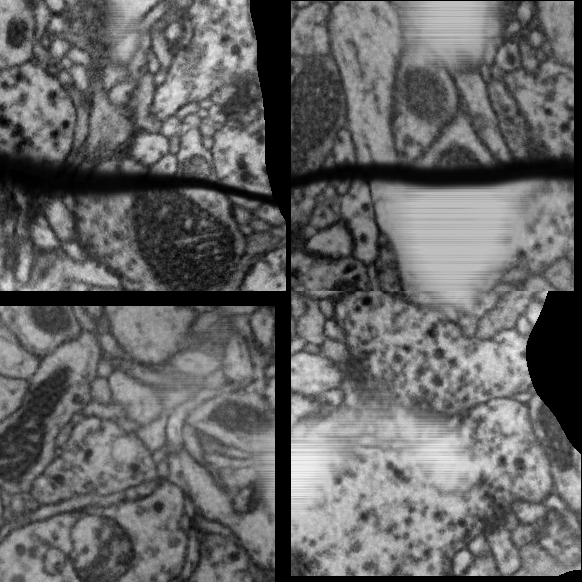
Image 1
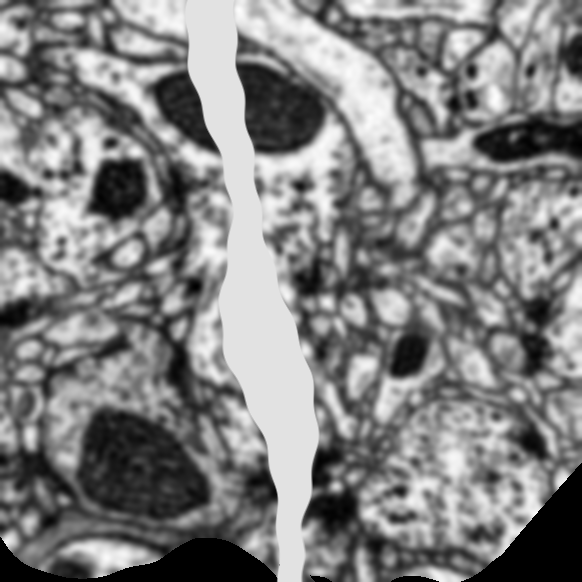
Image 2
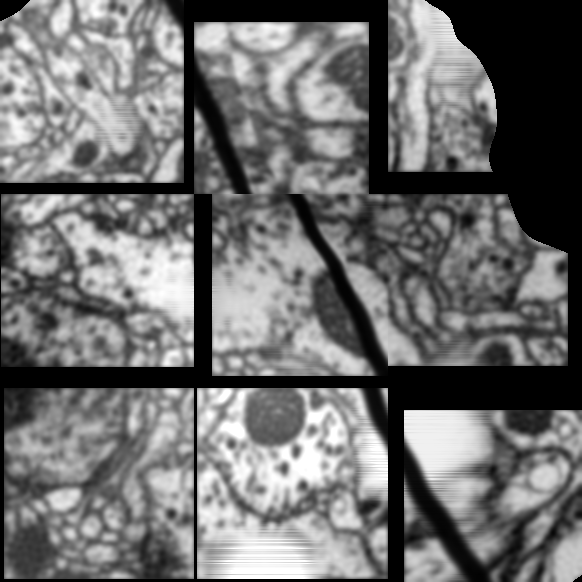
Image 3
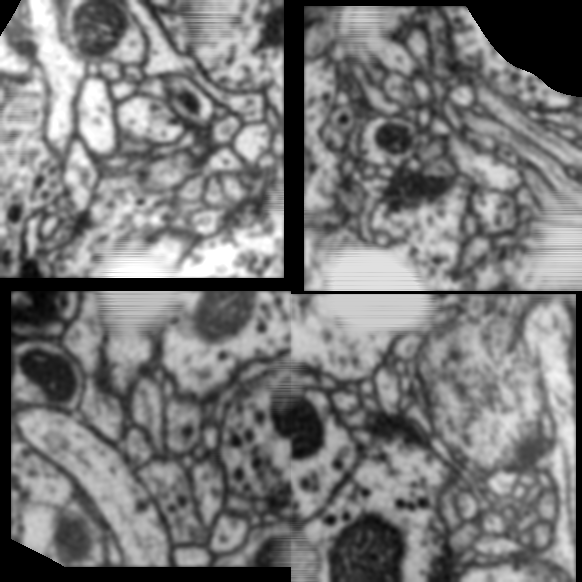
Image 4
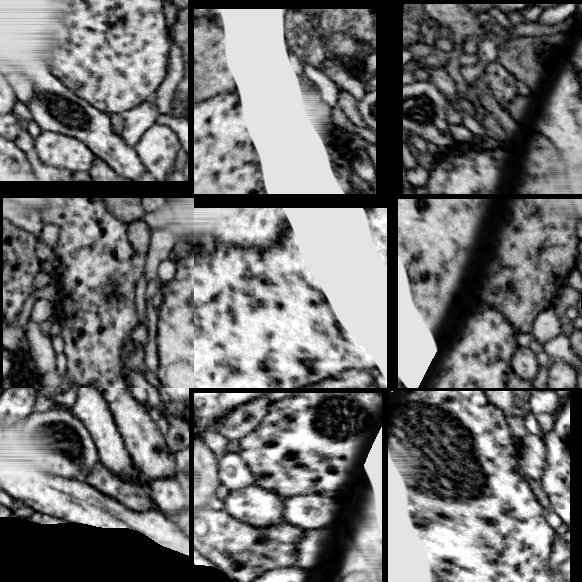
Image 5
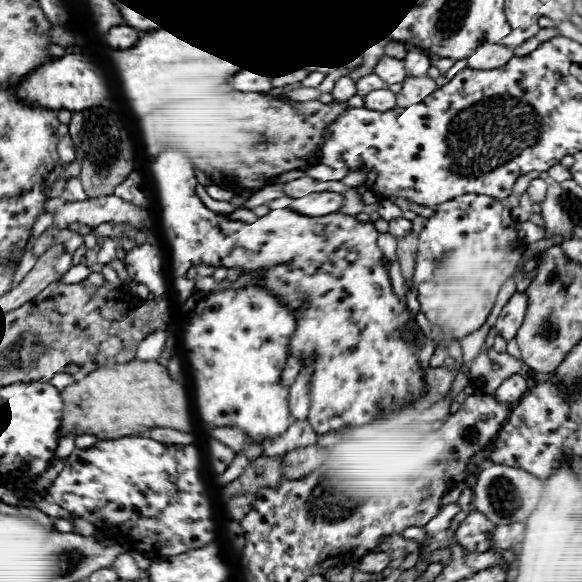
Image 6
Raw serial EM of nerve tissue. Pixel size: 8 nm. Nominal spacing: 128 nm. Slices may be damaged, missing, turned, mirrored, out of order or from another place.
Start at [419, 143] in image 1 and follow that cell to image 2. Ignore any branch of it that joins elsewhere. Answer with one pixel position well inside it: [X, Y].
[125, 39]

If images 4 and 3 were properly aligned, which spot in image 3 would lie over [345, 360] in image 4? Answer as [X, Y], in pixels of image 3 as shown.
[228, 342]

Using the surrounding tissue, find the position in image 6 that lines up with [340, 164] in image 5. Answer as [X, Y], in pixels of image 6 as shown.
[205, 320]

